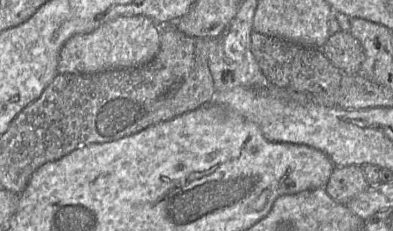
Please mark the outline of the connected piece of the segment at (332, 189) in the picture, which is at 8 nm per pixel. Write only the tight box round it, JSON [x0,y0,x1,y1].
[324,166,368,204]

